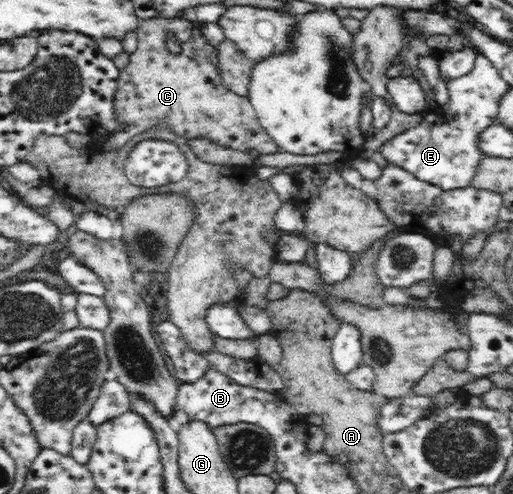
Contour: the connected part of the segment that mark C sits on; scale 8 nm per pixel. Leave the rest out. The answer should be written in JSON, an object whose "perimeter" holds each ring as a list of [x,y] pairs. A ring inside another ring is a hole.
{"perimeter":[[[153,16],[140,19],[137,48],[130,54],[129,64],[120,70],[116,107],[125,123],[121,134],[100,142],[105,154],[123,150],[137,135],[147,132],[169,132],[185,139],[209,138],[234,150],[247,151],[269,142],[247,96],[231,92],[217,75],[216,47],[209,45],[201,33],[202,23],[177,16]],[[175,39],[179,52],[172,52],[170,40]]]}

